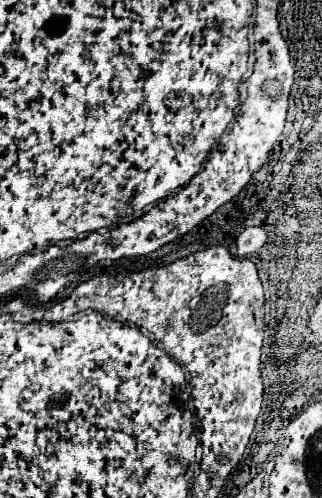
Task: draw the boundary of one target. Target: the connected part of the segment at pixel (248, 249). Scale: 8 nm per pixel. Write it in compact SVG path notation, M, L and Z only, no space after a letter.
M248 227L244 229L238 239L236 239L236 255L238 257L246 257L246 255L252 255L256 253L268 239L268 231L264 227Z

